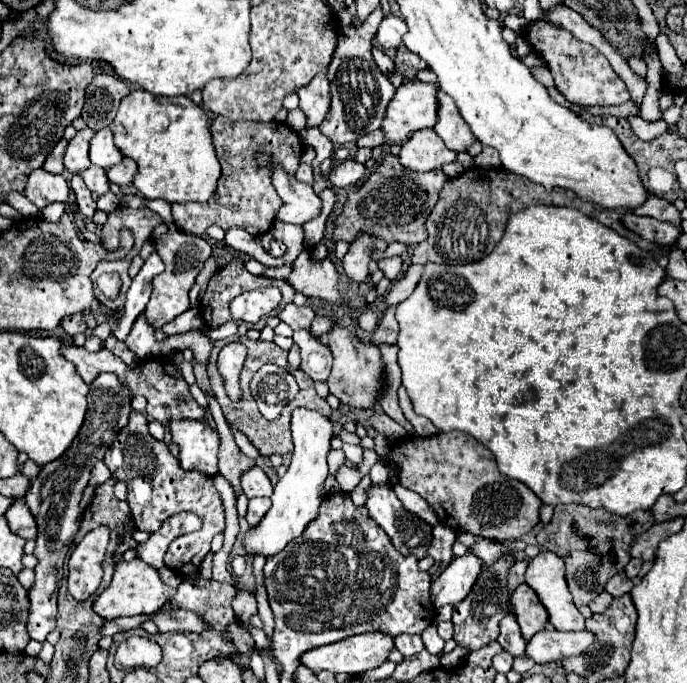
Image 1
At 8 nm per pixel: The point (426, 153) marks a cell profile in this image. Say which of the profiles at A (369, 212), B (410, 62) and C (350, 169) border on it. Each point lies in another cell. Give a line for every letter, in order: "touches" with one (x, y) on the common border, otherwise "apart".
A: touches (414, 169)
B: apart
C: apart

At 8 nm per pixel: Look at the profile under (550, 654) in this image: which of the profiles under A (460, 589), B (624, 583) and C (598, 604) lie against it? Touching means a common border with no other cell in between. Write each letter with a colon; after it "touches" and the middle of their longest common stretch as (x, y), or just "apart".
A: apart
B: apart
C: apart

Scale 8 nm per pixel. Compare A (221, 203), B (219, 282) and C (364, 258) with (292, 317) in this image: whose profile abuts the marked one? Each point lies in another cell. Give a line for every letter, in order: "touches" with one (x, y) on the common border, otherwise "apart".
A: apart
B: touches (283, 308)
C: apart

